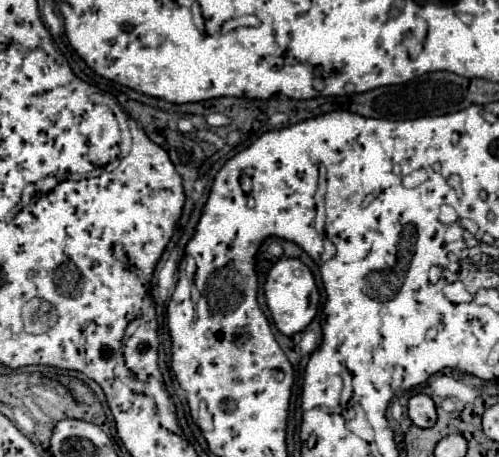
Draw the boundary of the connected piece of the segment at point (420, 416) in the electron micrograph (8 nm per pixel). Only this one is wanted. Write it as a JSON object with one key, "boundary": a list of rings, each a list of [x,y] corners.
{"boundary":[[[416,394],[410,398],[408,402],[408,414],[412,418],[412,422],[420,428],[430,428],[436,424],[438,414],[436,414],[436,406],[434,400],[426,394]]]}

